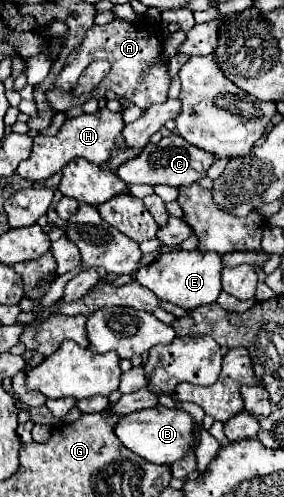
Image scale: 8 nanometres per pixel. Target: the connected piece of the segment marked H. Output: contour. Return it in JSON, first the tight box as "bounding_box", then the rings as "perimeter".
{"bounding_box":[18,107,124,181],"perimeter":[[[106,107],[104,109],[98,109],[96,113],[88,115],[88,113],[82,113],[78,117],[72,117],[72,119],[66,119],[64,125],[60,127],[60,131],[52,137],[42,137],[42,135],[36,135],[34,137],[34,147],[32,147],[32,155],[22,161],[18,165],[18,173],[20,177],[28,179],[28,181],[44,181],[48,179],[50,175],[54,173],[60,173],[62,167],[76,159],[76,157],[84,157],[88,159],[90,163],[96,163],[96,165],[102,165],[108,161],[110,157],[110,151],[114,147],[122,147],[124,145],[124,139],[122,139],[122,129],[124,129],[124,121],[122,121],[122,113],[112,113],[108,111]]]}

